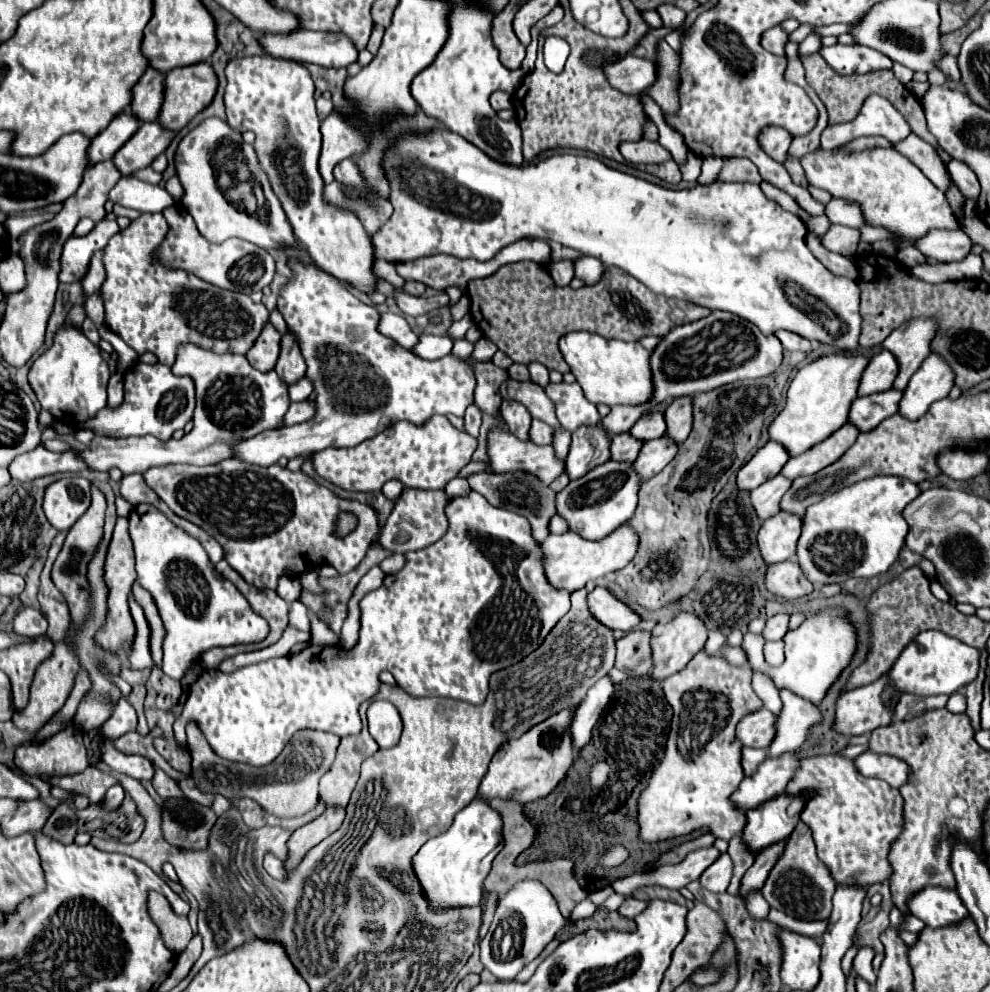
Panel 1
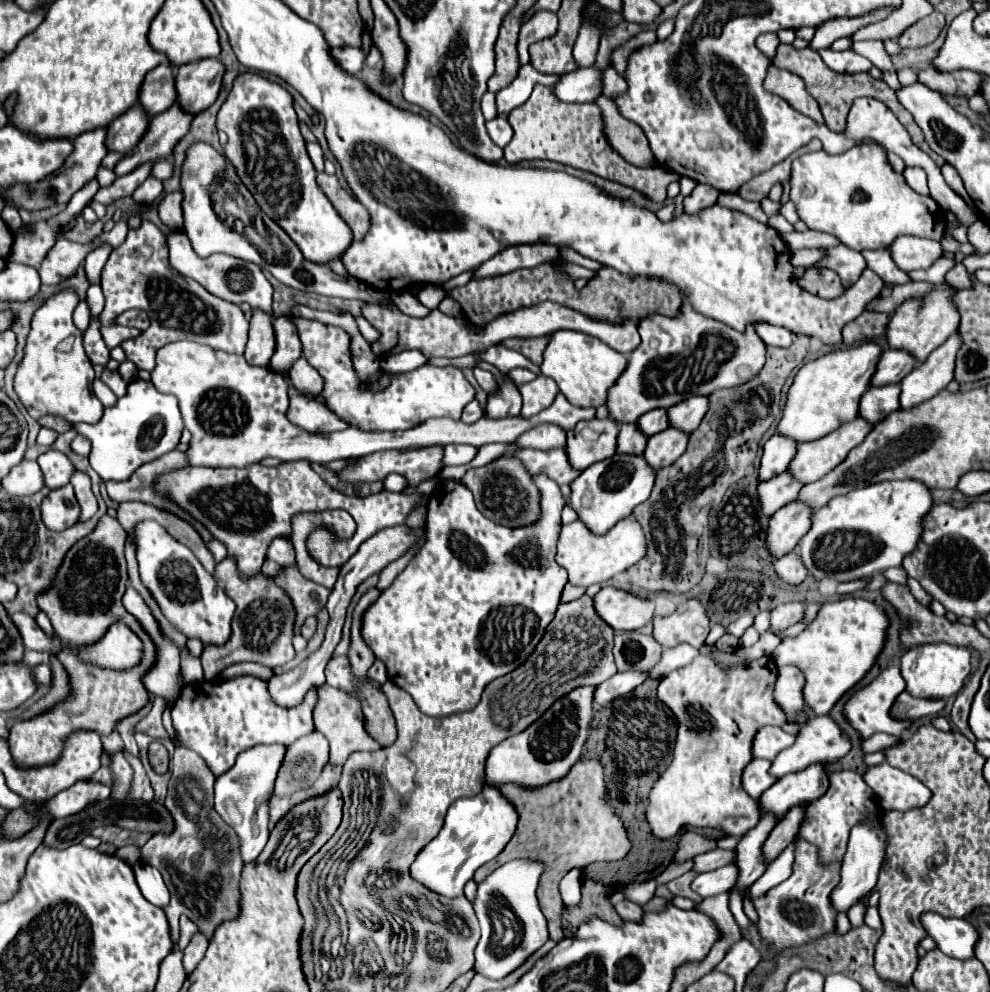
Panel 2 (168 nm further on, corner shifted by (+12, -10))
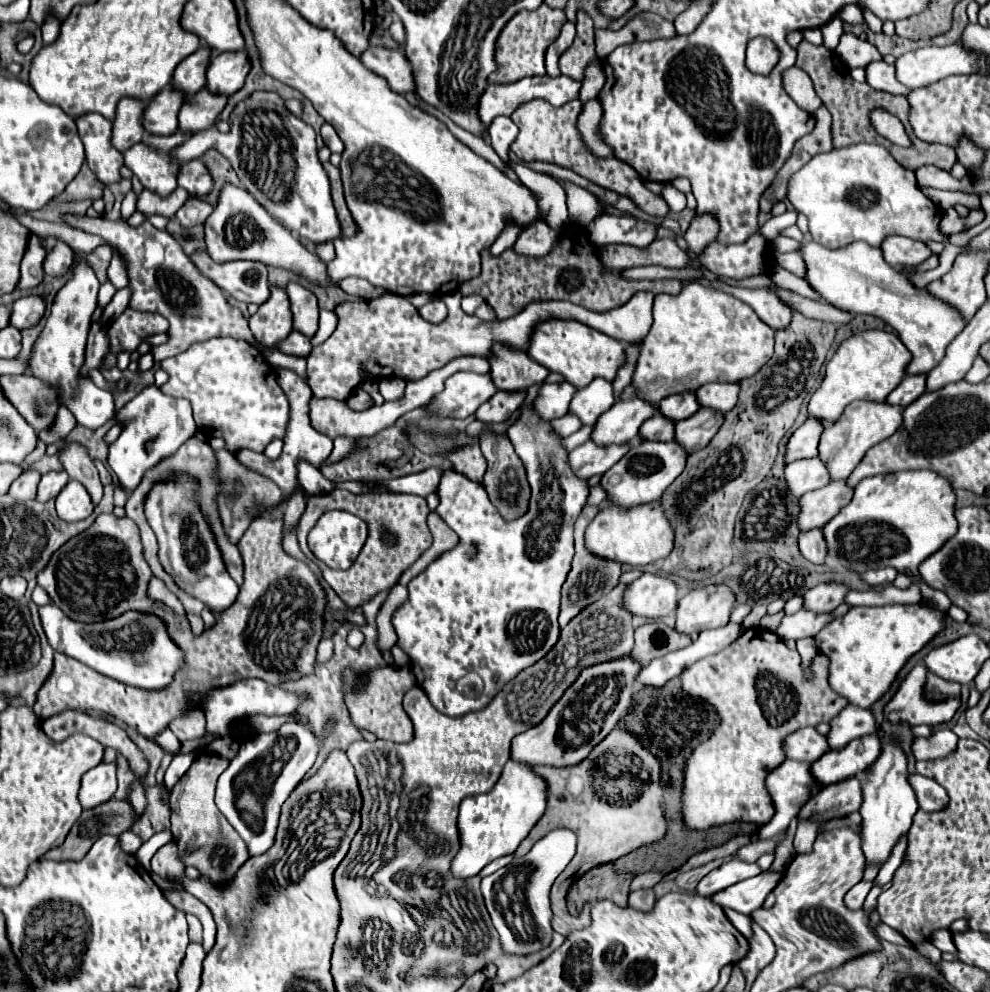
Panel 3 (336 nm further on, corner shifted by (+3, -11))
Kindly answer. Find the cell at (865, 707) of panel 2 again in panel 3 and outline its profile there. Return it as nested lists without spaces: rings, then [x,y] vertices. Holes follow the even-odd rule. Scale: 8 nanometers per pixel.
[[[919,662],[901,682],[895,696],[885,704],[883,712],[891,724],[935,726],[935,724],[949,722],[953,718],[961,702],[945,700],[941,704],[929,704],[921,696],[921,688],[925,686],[925,674],[927,674],[927,668],[923,662]]]

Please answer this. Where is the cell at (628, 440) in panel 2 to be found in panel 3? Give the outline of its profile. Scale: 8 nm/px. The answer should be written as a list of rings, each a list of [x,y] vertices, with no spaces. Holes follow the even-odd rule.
[[[655,414],[651,416],[649,420],[643,422],[641,430],[639,430],[639,436],[643,440],[657,440],[657,442],[669,442],[673,440],[673,422],[669,424],[671,420],[665,420],[665,416],[661,414]]]

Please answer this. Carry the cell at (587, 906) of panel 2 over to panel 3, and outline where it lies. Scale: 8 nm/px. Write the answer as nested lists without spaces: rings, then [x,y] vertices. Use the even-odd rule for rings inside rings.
[[[613,864],[597,866],[589,872],[585,872],[567,894],[567,908],[573,916],[577,916],[585,904],[597,902],[597,900],[611,900],[617,906],[627,906],[627,894],[629,894],[629,882],[631,874],[615,874]]]

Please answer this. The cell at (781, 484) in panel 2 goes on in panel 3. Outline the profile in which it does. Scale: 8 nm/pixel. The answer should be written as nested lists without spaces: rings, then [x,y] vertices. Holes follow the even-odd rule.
[[[813,458],[813,460],[795,460],[793,464],[787,464],[785,482],[793,496],[803,496],[805,492],[827,486],[831,478],[821,460]]]

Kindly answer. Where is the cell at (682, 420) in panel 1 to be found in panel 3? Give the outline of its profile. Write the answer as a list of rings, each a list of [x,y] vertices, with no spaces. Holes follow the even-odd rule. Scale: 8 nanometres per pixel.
[[[705,384],[697,390],[697,402],[701,408],[711,408],[715,412],[729,412],[737,402],[739,384]]]

